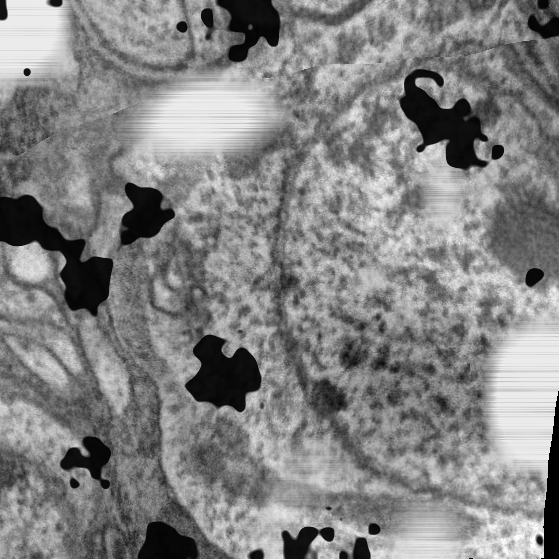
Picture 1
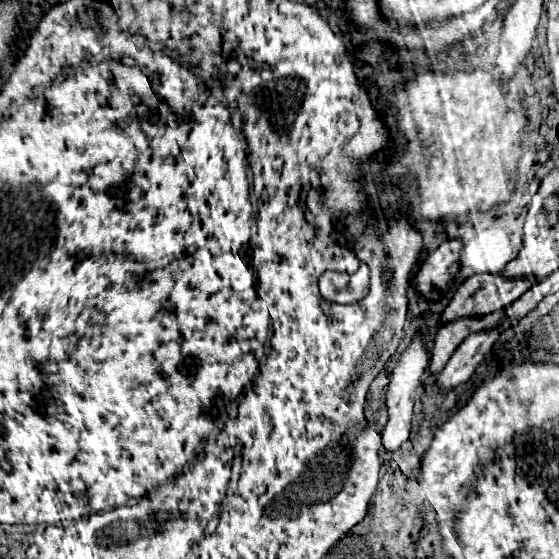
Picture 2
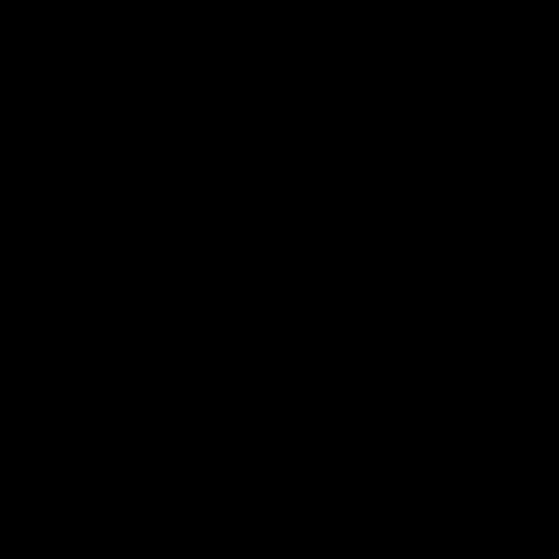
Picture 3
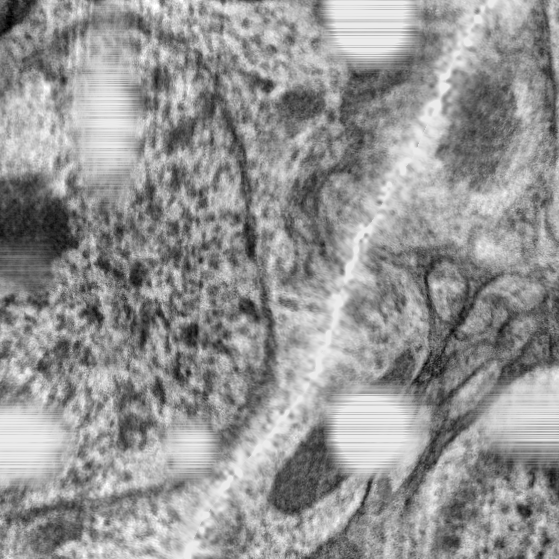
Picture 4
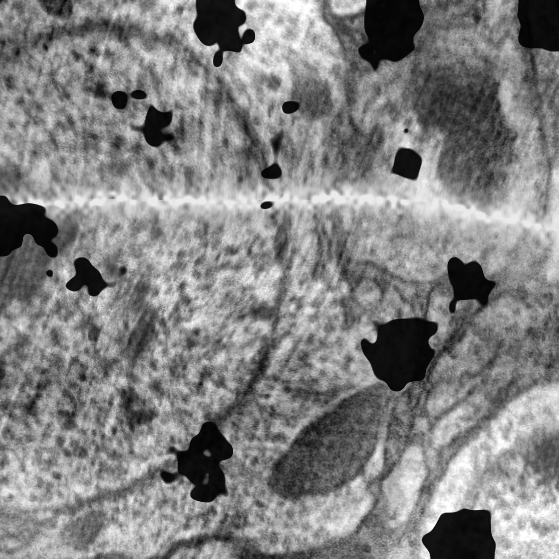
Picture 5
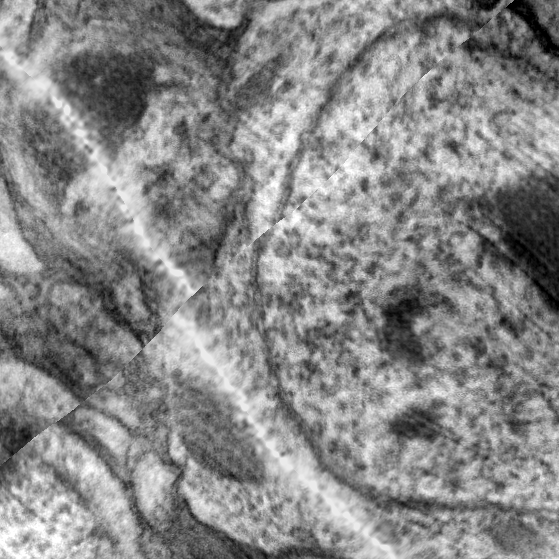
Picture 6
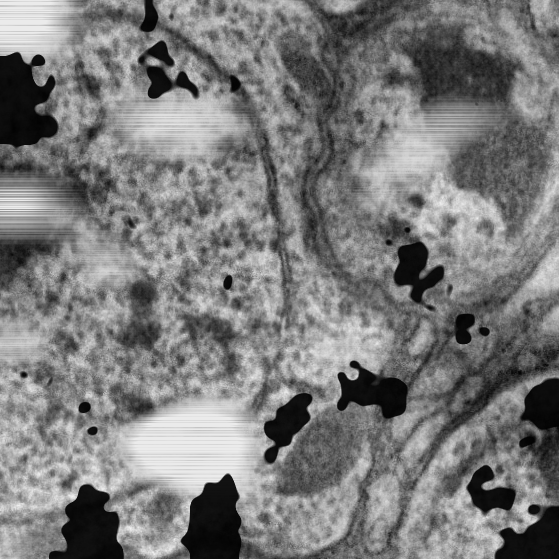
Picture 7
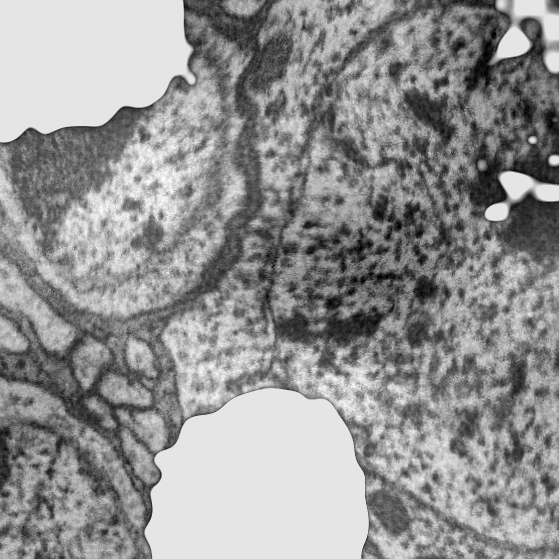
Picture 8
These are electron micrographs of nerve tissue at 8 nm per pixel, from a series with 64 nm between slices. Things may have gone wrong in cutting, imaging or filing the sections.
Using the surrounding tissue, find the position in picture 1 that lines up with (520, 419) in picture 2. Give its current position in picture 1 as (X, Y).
(12, 433)

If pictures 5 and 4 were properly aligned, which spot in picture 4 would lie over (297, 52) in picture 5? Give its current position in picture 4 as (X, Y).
(295, 57)

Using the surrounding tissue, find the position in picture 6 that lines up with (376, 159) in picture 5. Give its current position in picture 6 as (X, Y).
(178, 142)

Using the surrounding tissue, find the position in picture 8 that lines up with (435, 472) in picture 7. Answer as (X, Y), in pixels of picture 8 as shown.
(113, 473)

